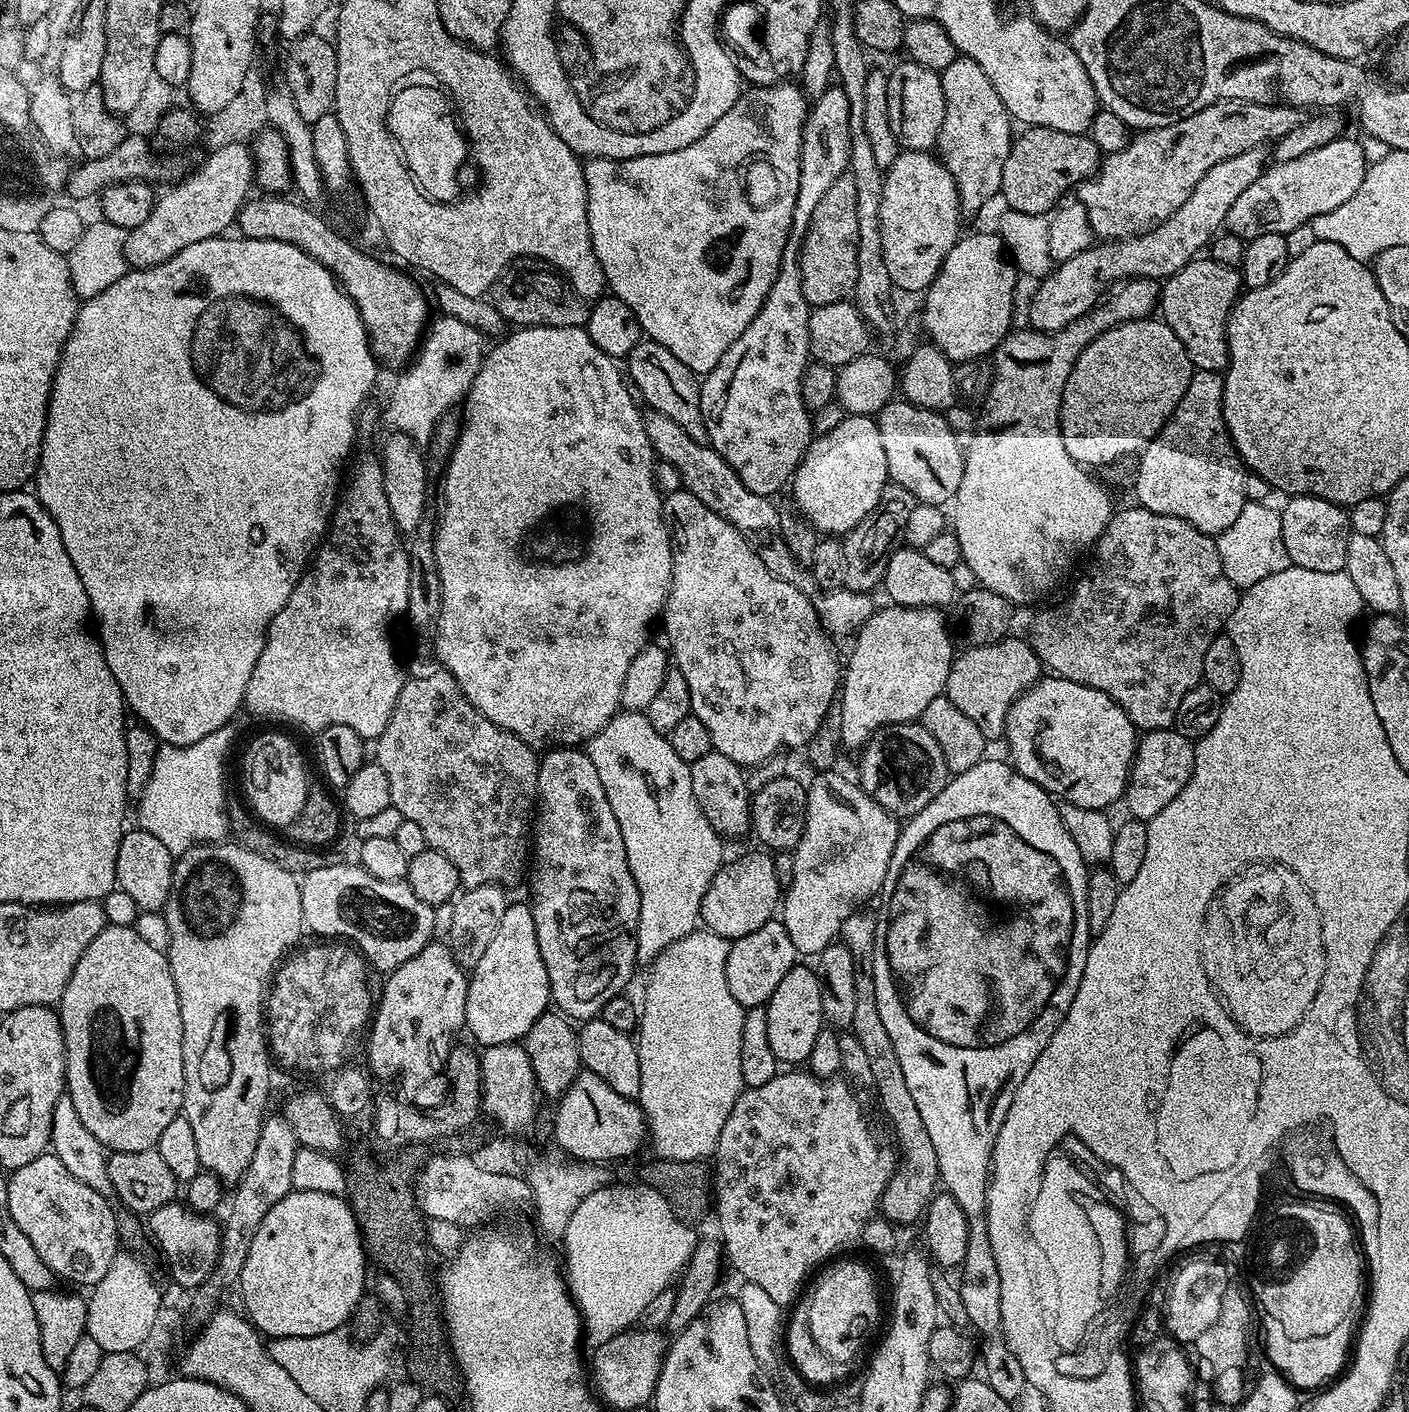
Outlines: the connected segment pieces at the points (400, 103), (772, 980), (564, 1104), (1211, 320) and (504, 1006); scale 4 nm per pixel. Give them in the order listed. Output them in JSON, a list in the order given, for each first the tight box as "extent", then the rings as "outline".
[{"extent":[387,84,470,203],"outline":[[[424,84],[399,87],[389,100],[387,126],[423,194],[436,203],[455,203],[462,192],[458,173],[467,161],[470,149],[459,121],[444,114],[447,95],[436,88]]]},{"extent":[726,919,798,1009],"outline":[[[779,919],[768,920],[754,934],[731,941],[726,958],[726,982],[730,985],[730,994],[744,1009],[759,1008],[767,1005],[768,999],[778,990],[778,982],[798,962],[798,953],[790,940],[786,926]]]},{"extent":[552,1070,648,1164],"outline":[[[581,1070],[557,1104],[560,1105],[552,1124],[556,1131],[554,1144],[573,1160],[599,1164],[632,1156],[643,1144],[645,1147],[648,1121],[644,1119],[644,1109],[633,1097],[618,1094],[618,1090],[602,1082],[598,1074]]]},{"extent":[1158,258,1242,373],"outline":[[[1194,258],[1185,268],[1163,281],[1162,291],[1158,296],[1158,308],[1161,313],[1164,311],[1164,323],[1170,326],[1170,330],[1174,330],[1178,342],[1184,344],[1193,365],[1202,372],[1223,373],[1228,367],[1228,315],[1241,295],[1242,277],[1231,263],[1211,258],[1200,259]]]},{"extent":[466,903,550,1046],"outline":[[[509,903],[508,909],[495,931],[494,938],[487,944],[482,958],[471,969],[468,981],[468,997],[466,998],[467,1031],[472,1031],[474,1039],[480,1046],[489,1044],[515,1044],[523,1041],[525,1034],[538,1022],[543,1012],[550,1008],[550,985],[546,962],[542,962],[542,950],[538,950],[538,930],[534,930],[534,914],[527,903]]]}]

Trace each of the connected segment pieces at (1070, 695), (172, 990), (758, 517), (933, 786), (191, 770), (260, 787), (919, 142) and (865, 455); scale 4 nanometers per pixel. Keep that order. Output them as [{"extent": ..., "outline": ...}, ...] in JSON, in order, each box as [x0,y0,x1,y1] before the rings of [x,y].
[{"extent":[1003,674,1138,810],"outline":[[[1048,674],[1037,680],[1031,688],[1027,688],[1012,703],[1008,711],[1008,717],[1006,718],[1003,739],[1005,741],[1008,740],[1009,757],[1007,756],[1007,759],[1010,761],[1012,767],[1016,771],[1021,772],[1026,778],[1030,778],[1030,782],[1034,782],[1039,788],[1044,789],[1049,796],[1055,798],[1057,801],[1065,800],[1068,803],[1073,803],[1074,806],[1108,810],[1115,800],[1119,801],[1123,797],[1124,788],[1128,785],[1128,771],[1132,768],[1132,759],[1136,753],[1138,729],[1126,714],[1126,710],[1122,710],[1122,706],[1118,706],[1118,702],[1114,702],[1109,696],[1102,694],[1102,690],[1094,690],[1090,686],[1082,686],[1078,682],[1070,682],[1061,676]]]},{"extent":[58,925,184,1152],"outline":[[[122,925],[105,926],[86,946],[86,954],[78,958],[78,966],[74,966],[74,974],[70,974],[70,982],[66,982],[66,990],[58,1005],[58,1015],[62,1034],[64,1035],[64,1057],[66,1058],[66,1095],[74,1102],[74,1110],[78,1110],[78,1118],[82,1118],[82,1126],[102,1142],[105,1149],[112,1152],[137,1152],[155,1148],[158,1138],[162,1138],[166,1126],[181,1115],[184,1106],[184,1059],[182,1058],[182,1010],[178,1006],[178,990],[174,986],[174,974],[168,965],[168,957],[163,952],[154,950],[138,934],[135,927]]]},{"extent":[644,411,874,637],"outline":[[[649,411],[644,416],[644,425],[646,432],[652,442],[652,448],[655,449],[657,457],[666,463],[672,463],[677,468],[680,475],[683,491],[694,494],[714,510],[730,526],[737,530],[748,539],[749,544],[756,549],[757,554],[766,562],[766,570],[774,574],[782,582],[790,582],[800,592],[805,592],[810,597],[814,610],[820,615],[820,623],[824,626],[824,631],[833,637],[848,636],[855,637],[860,631],[860,627],[872,617],[874,605],[872,605],[872,596],[866,592],[855,592],[843,586],[828,586],[825,592],[821,592],[821,585],[812,579],[812,573],[807,567],[796,564],[792,557],[793,549],[782,538],[780,533],[780,514],[781,509],[772,505],[773,501],[762,494],[754,494],[738,474],[728,464],[714,461],[714,453],[708,444],[699,444],[678,426],[671,418],[666,418],[666,414],[658,414]]]},{"extent":[859,722,950,818],"outline":[[[919,722],[888,724],[879,729],[878,740],[879,736],[880,748],[872,742],[863,749],[859,783],[871,793],[878,806],[884,807],[895,818],[914,817],[948,784],[950,773],[946,758],[942,758],[938,742],[934,742]]]},{"extent":[138,724,236,854],"outline":[[[227,724],[185,748],[176,748],[173,744],[158,748],[149,780],[138,796],[139,827],[154,834],[166,850],[174,854],[188,852],[197,844],[215,844],[229,835],[224,800],[224,759],[236,736],[234,729],[232,724]]]},{"extent":[244,732,310,826],"outline":[[[264,732],[249,742],[244,752],[244,788],[248,791],[251,811],[265,825],[287,826],[294,822],[298,810],[302,810],[302,802],[306,802],[309,787],[310,779],[300,752],[282,733]]]},{"extent":[886,62,942,152],"outline":[[[903,62],[893,72],[887,73],[886,82],[886,114],[890,118],[890,130],[894,130],[894,138],[900,143],[901,149],[910,152],[929,151],[936,143],[936,133],[940,126],[942,115],[942,97],[937,73],[926,66],[918,66],[911,62]]]},{"extent":[790,414,889,538],"outline":[[[848,414],[842,422],[838,422],[838,426],[834,426],[834,430],[816,436],[808,445],[804,459],[792,476],[790,489],[792,488],[792,496],[796,499],[795,507],[799,515],[809,520],[817,533],[836,538],[841,534],[847,534],[851,528],[856,528],[858,522],[862,522],[862,518],[866,518],[866,514],[870,514],[870,510],[878,506],[880,495],[889,483],[886,454],[883,453],[882,436],[878,434],[875,419],[870,416]]]}]

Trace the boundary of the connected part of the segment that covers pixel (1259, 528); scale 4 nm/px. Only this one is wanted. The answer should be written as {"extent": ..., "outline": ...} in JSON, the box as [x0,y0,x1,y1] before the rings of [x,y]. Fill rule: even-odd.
{"extent":[1215,503,1286,590],"outline":[[[1245,503],[1242,514],[1238,514],[1238,518],[1234,518],[1234,522],[1230,522],[1215,541],[1226,578],[1230,578],[1238,590],[1254,586],[1254,582],[1262,582],[1262,578],[1270,578],[1270,574],[1278,574],[1278,570],[1286,566],[1282,518],[1279,511],[1268,504]]]}

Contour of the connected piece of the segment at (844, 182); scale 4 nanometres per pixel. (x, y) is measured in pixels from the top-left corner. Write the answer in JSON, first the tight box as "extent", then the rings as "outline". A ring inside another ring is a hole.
{"extent":[800,174,858,306],"outline":[[[845,174],[826,190],[826,195],[818,201],[818,207],[810,218],[808,232],[800,245],[800,273],[802,274],[802,290],[806,294],[809,305],[819,306],[833,304],[839,300],[848,300],[855,290],[856,280],[856,247],[858,246],[857,191],[852,175]]]}

